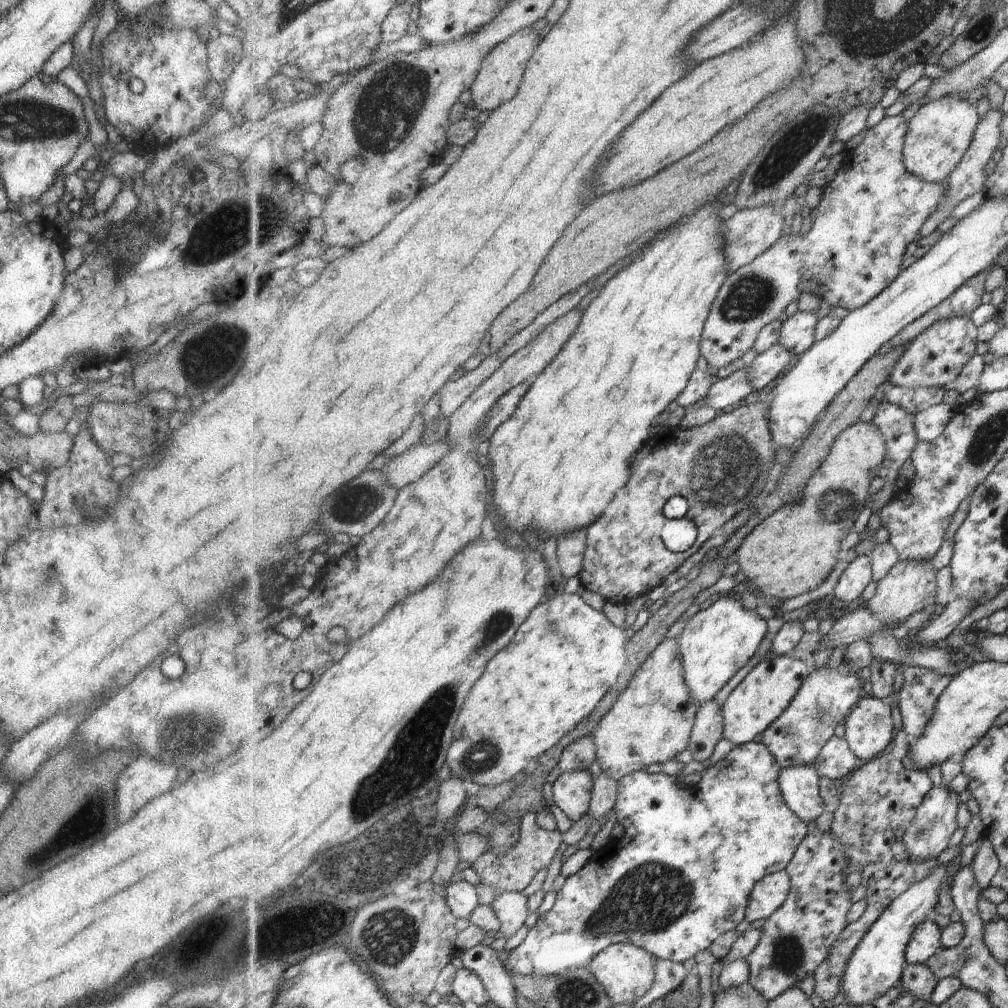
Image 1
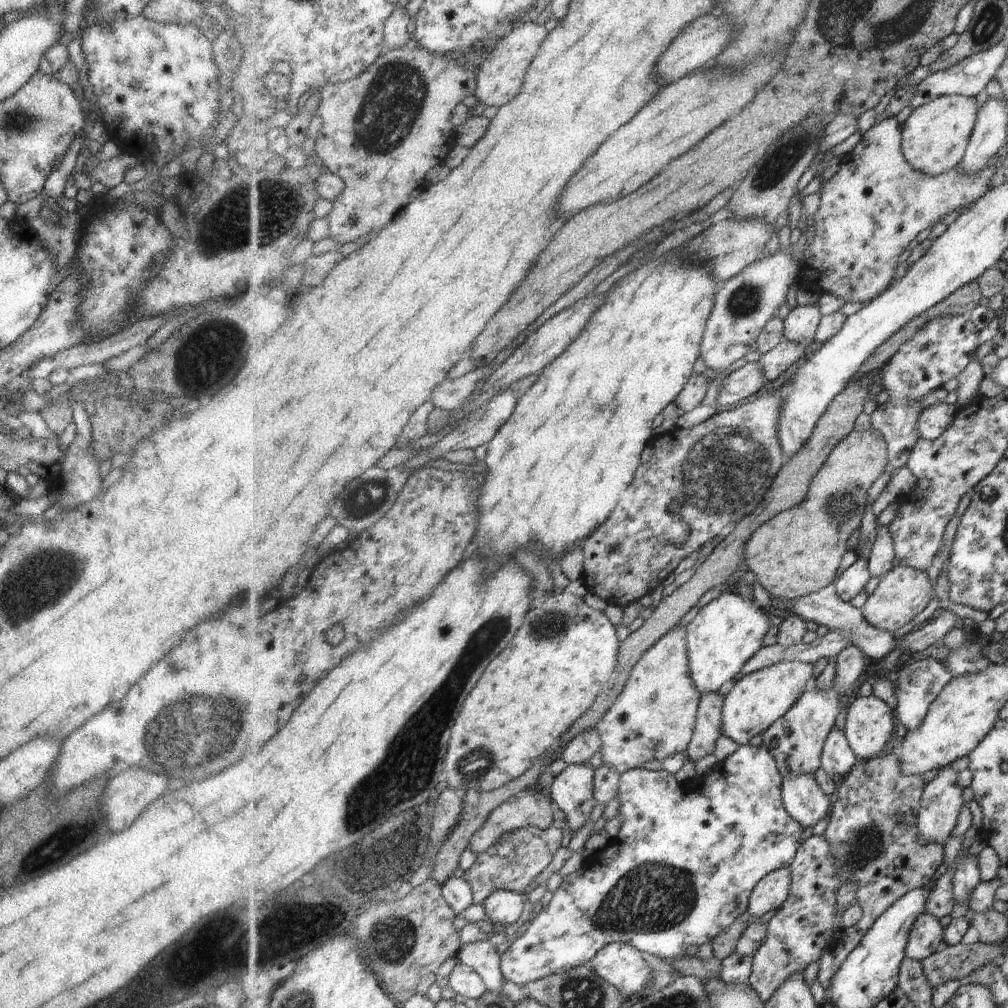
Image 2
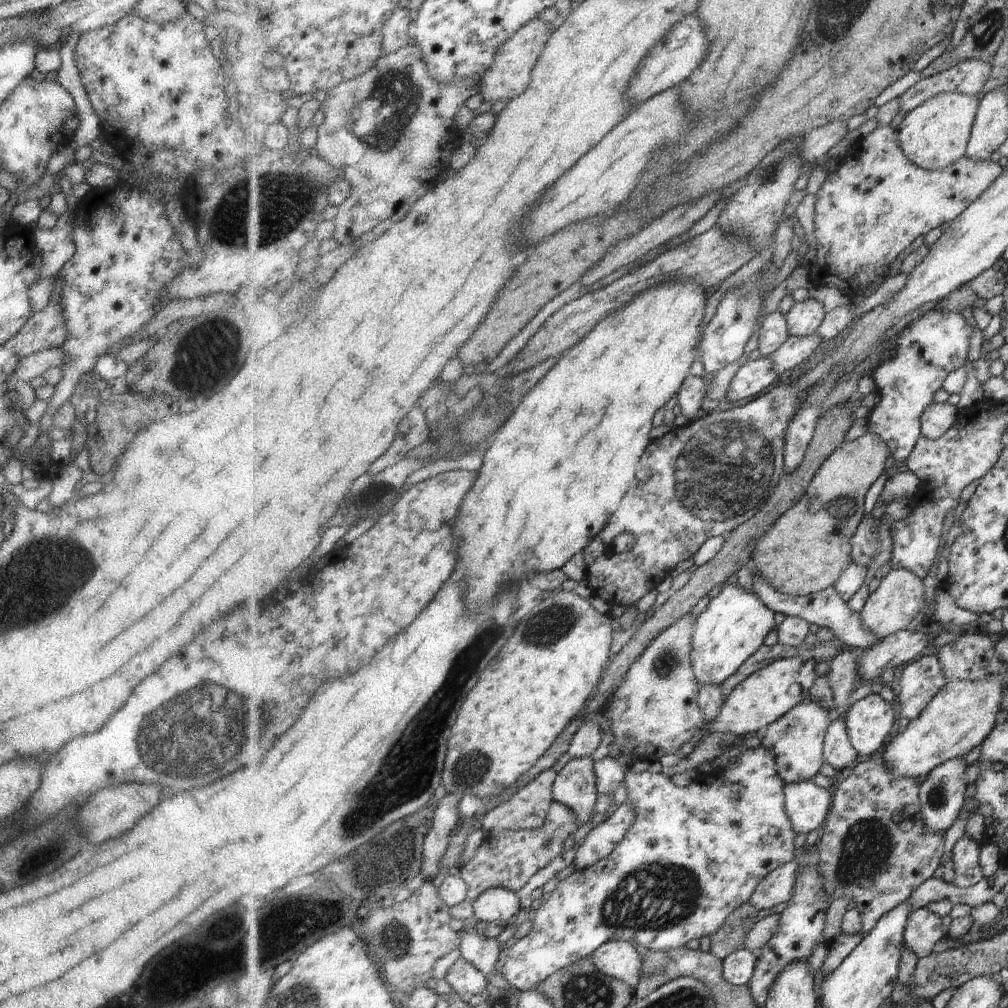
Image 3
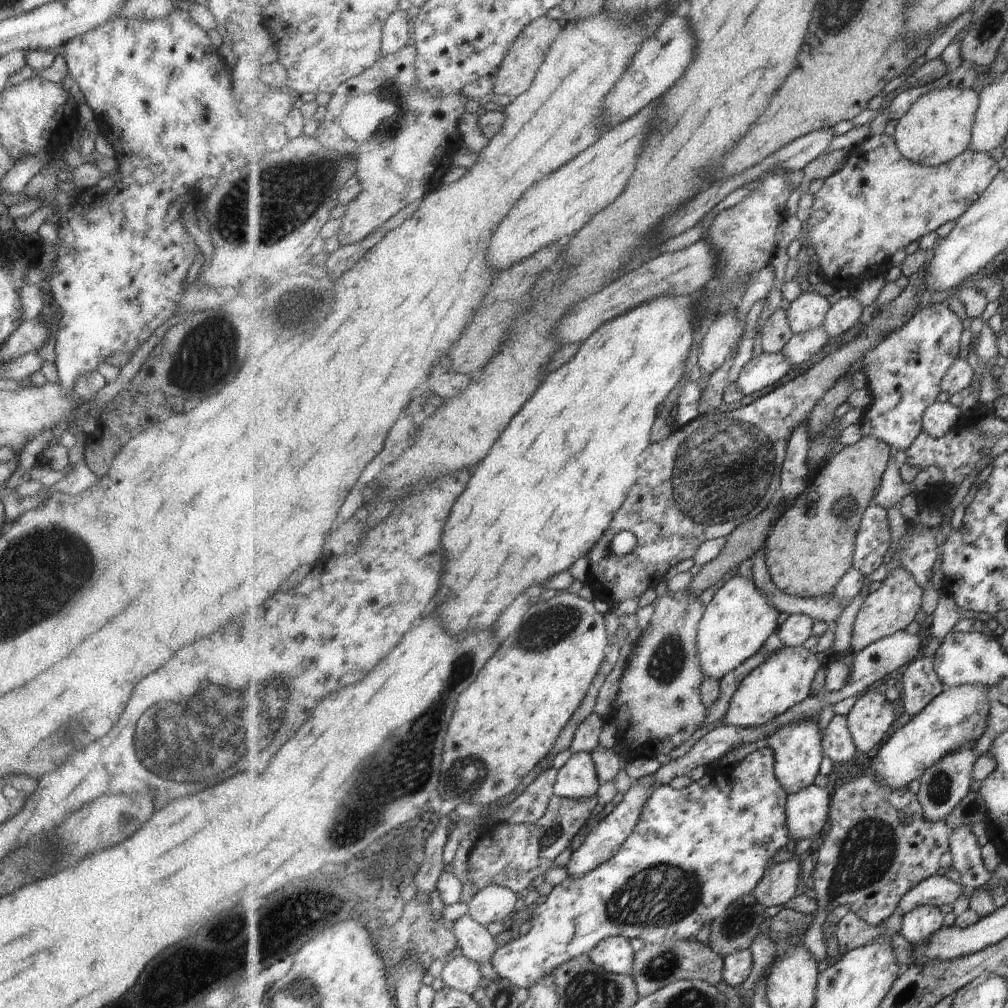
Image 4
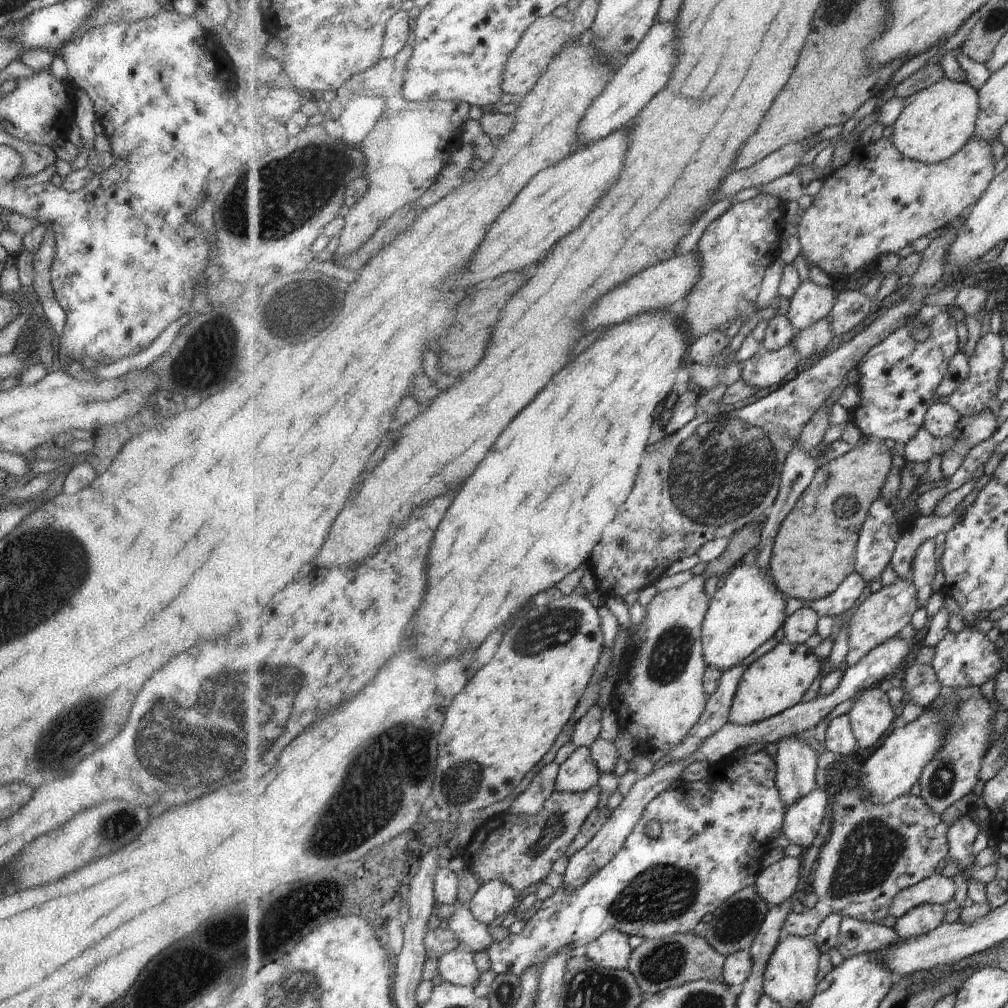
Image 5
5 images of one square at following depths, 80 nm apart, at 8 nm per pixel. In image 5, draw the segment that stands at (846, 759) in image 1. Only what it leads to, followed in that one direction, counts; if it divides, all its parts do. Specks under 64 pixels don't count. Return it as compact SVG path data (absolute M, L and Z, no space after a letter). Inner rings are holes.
M849 712L830 720L825 734L825 748L840 756L853 755L859 748L848 714Z

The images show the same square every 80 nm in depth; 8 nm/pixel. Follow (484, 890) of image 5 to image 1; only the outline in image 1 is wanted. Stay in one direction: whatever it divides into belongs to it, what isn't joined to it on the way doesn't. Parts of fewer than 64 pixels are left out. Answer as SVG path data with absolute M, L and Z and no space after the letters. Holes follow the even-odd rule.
M515 890L499 895L490 906L500 922L499 930L503 932L505 938L511 938L521 926L526 924L531 914L529 900Z

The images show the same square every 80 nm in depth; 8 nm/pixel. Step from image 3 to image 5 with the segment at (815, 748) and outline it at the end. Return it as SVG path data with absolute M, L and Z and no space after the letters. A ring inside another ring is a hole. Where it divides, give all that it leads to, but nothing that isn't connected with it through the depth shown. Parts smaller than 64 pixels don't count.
M794 736L777 743L774 759L778 765L776 783L788 810L818 788L815 778L819 770L819 754Z

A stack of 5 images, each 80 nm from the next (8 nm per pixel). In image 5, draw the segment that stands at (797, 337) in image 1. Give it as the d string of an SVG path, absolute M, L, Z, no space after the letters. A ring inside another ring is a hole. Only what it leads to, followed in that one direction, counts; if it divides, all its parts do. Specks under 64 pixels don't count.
M808 278L800 283L790 299L787 314L797 332L831 314L838 295L833 285L815 284Z

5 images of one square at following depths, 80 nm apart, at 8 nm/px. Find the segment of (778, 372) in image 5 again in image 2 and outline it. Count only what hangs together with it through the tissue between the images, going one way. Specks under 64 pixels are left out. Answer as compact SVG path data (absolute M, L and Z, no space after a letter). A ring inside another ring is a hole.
M759 360L746 363L723 380L718 390L717 404L736 406L749 396L755 396L767 381L768 376Z

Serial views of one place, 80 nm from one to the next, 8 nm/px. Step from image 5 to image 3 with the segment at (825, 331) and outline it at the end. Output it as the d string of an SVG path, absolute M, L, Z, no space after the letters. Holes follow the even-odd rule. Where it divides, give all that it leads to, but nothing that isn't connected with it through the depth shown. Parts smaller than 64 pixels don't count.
M817 332L805 338L790 336L777 352L769 356L773 360L775 372L783 374L787 370L797 368L799 364L803 364L815 354L815 350L823 344L823 341Z

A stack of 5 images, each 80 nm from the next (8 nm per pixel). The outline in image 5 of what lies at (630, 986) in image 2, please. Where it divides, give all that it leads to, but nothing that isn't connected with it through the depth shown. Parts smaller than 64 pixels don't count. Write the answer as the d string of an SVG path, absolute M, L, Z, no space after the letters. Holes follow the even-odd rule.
M611 929L603 936L599 936L595 943L574 950L574 955L579 957L586 955L596 964L606 968L627 970L633 952L629 946L629 936Z

